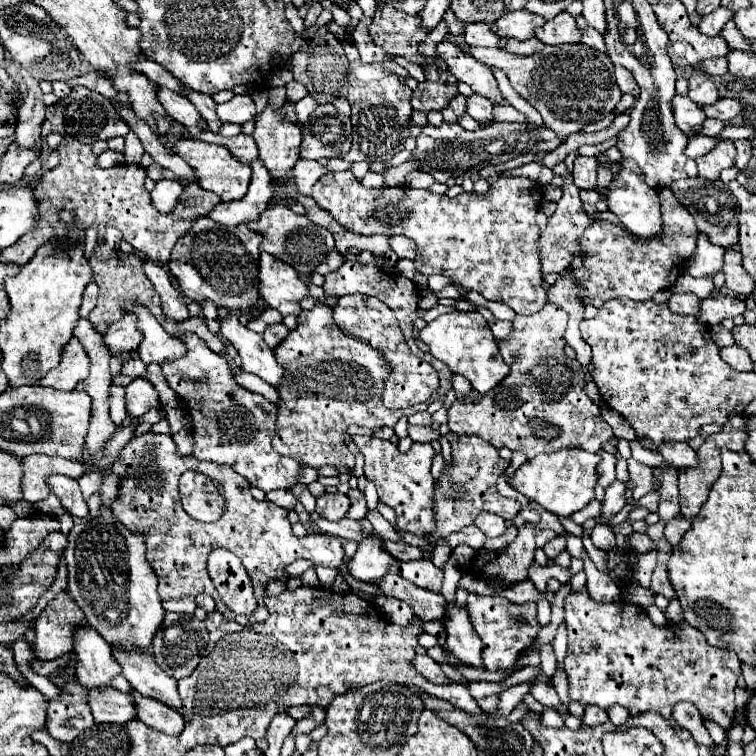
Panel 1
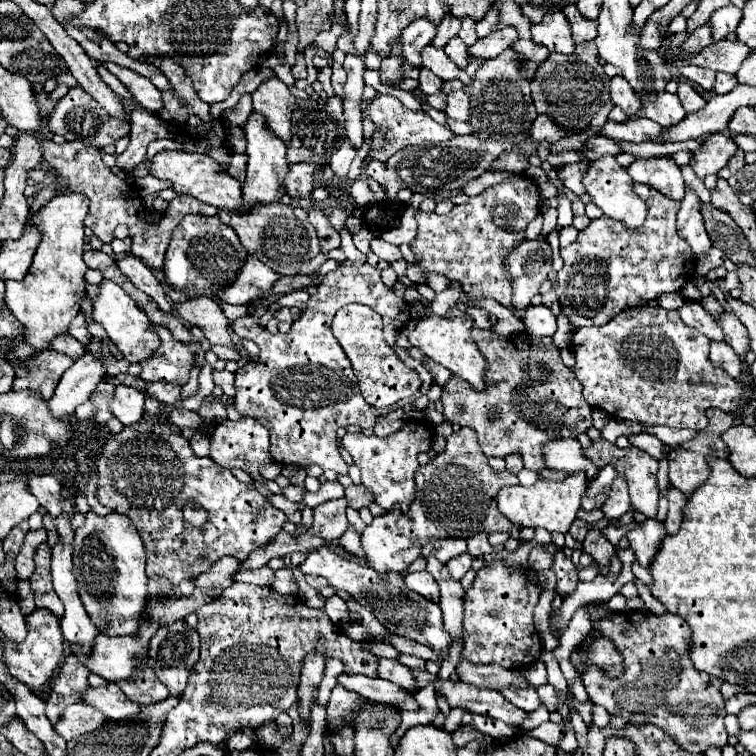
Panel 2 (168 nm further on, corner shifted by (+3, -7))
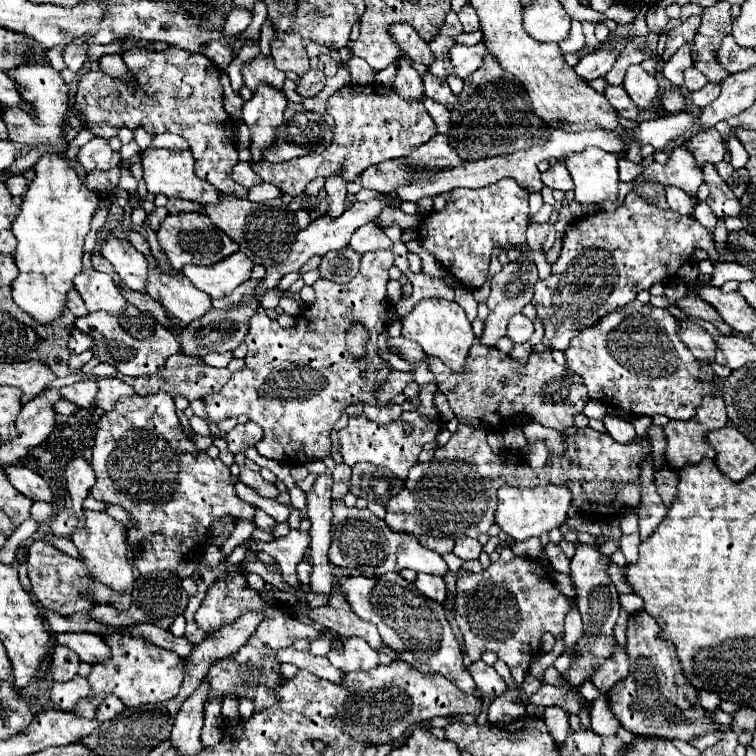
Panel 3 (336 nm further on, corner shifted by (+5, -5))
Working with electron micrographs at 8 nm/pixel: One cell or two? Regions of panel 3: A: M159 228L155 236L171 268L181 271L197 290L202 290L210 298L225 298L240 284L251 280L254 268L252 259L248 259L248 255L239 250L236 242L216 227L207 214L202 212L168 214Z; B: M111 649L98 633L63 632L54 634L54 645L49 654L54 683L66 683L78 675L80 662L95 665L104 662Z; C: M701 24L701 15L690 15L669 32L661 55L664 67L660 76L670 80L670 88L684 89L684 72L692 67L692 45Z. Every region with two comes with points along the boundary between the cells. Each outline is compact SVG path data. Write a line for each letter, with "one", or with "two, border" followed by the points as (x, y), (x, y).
A: two, border (238, 249), (214, 264), (189, 264), (180, 270)
B: two, border (54, 644), (58, 643), (67, 646), (81, 661)
C: two, border (692, 41), (686, 41), (664, 60)

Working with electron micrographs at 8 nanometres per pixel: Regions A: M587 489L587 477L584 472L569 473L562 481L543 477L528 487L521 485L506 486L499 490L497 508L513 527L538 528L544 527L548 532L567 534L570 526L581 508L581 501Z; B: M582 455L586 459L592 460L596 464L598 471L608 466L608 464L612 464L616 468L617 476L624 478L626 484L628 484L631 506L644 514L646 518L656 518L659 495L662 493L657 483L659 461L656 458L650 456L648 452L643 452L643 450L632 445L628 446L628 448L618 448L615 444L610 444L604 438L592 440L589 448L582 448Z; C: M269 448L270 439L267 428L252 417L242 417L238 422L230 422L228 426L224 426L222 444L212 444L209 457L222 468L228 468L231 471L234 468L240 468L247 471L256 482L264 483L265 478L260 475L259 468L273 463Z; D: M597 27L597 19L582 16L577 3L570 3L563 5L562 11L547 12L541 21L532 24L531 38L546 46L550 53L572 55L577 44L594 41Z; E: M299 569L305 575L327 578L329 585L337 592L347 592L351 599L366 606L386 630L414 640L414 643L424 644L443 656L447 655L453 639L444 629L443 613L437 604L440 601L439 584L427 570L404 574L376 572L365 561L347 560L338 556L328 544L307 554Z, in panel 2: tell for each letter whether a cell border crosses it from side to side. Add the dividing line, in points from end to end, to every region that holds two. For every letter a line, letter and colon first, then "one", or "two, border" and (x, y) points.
A: one
B: one
C: one
D: two, border (561, 11), (569, 22), (571, 37), (576, 44)
E: two, border (404, 574), (403, 582), (411, 591), (415, 591), (436, 603)

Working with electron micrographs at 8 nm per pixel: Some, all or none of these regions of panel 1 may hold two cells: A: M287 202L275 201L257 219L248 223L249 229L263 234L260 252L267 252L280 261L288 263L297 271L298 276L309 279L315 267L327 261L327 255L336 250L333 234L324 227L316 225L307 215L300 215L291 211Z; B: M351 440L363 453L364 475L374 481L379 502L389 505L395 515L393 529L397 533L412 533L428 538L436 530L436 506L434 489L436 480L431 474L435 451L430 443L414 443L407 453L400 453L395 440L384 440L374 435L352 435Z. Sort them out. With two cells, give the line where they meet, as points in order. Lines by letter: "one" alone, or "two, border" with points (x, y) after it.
A: one
B: one

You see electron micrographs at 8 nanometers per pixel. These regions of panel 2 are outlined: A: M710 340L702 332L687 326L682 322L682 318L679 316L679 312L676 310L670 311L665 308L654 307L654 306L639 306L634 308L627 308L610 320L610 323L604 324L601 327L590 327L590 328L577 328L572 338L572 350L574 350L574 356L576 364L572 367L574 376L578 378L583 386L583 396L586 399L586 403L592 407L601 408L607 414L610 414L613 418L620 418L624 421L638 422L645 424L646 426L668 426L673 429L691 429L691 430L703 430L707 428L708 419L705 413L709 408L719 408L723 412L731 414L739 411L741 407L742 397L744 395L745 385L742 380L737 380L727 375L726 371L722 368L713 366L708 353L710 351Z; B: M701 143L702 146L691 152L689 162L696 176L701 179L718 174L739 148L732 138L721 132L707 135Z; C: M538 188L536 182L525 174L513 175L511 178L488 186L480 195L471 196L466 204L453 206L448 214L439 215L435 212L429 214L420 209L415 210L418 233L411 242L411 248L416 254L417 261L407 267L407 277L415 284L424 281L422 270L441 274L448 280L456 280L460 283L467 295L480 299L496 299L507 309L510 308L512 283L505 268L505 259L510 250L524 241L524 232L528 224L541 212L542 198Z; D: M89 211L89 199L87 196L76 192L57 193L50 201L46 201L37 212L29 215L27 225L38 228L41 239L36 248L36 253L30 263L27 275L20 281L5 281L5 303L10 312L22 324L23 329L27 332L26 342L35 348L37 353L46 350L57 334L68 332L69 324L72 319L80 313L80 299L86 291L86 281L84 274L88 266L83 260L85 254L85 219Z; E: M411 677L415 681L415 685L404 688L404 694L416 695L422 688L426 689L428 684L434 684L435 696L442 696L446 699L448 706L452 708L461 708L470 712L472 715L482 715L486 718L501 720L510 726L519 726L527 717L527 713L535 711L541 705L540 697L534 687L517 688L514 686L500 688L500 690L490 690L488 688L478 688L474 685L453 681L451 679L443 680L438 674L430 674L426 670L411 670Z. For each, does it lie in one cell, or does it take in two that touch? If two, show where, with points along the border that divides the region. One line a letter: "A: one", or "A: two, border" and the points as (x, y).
A: one
B: one
C: one
D: one
E: two, border (496, 691), (515, 707), (526, 713)

